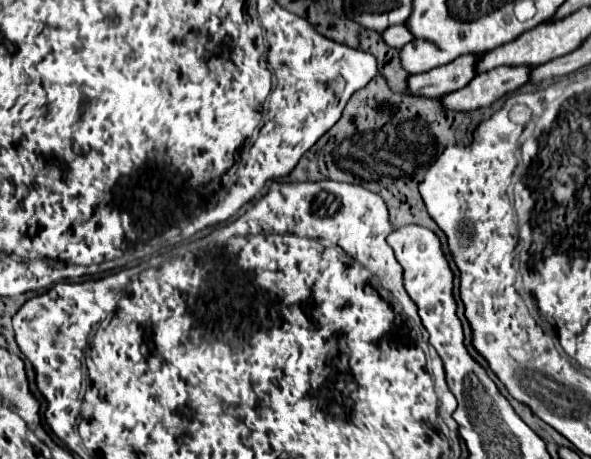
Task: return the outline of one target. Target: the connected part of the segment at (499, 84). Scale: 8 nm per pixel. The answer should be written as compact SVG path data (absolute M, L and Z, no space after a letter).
M498 66L478 74L468 86L446 94L442 102L450 110L476 110L490 106L508 92L514 92L530 80L532 66Z

